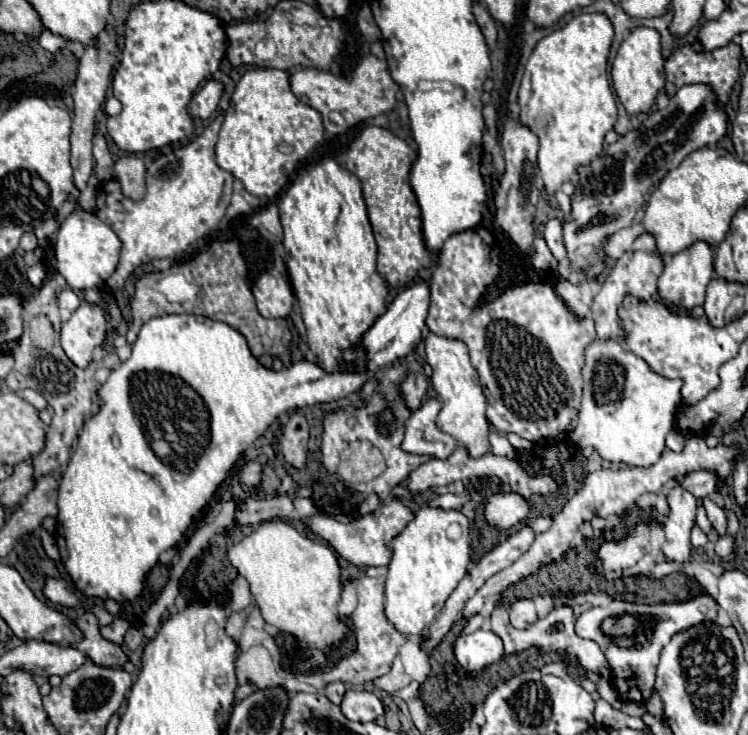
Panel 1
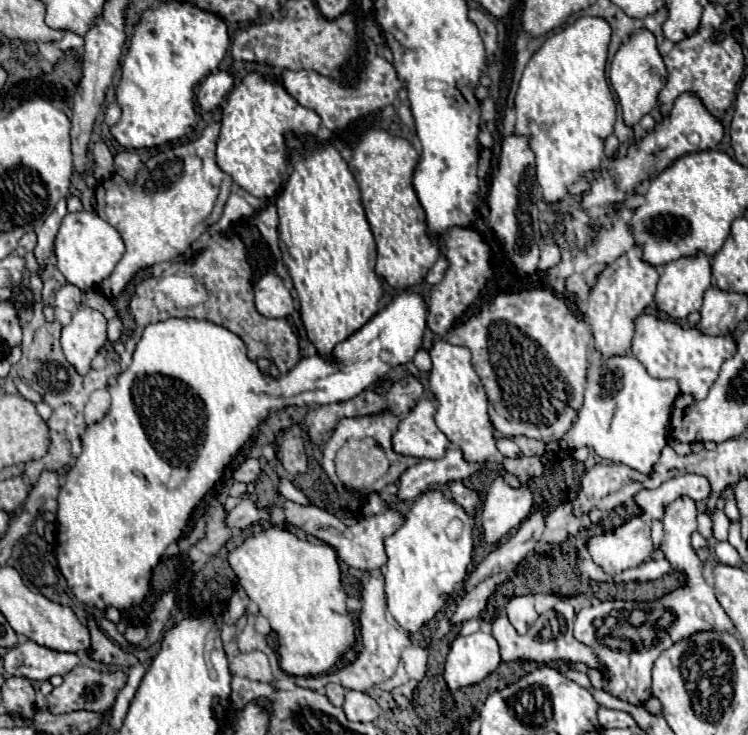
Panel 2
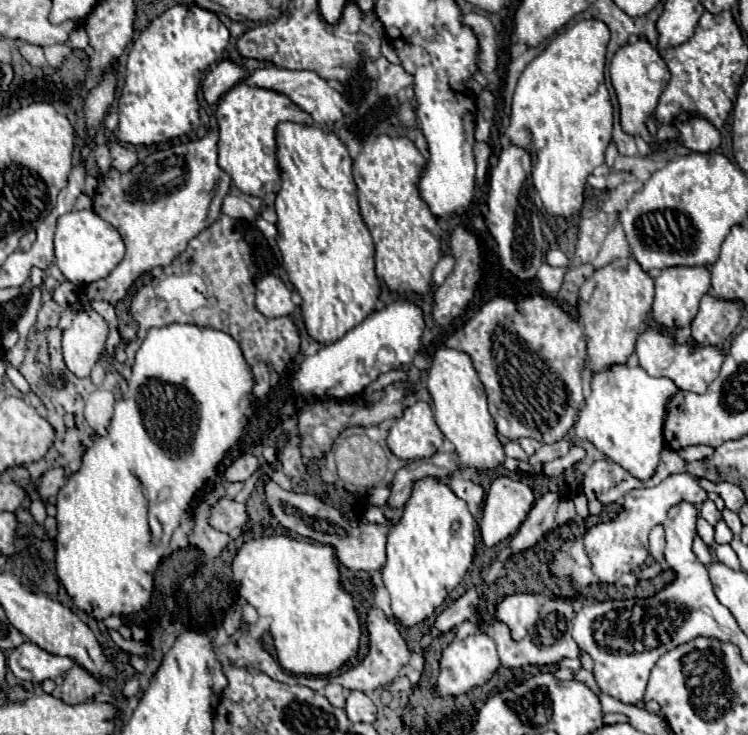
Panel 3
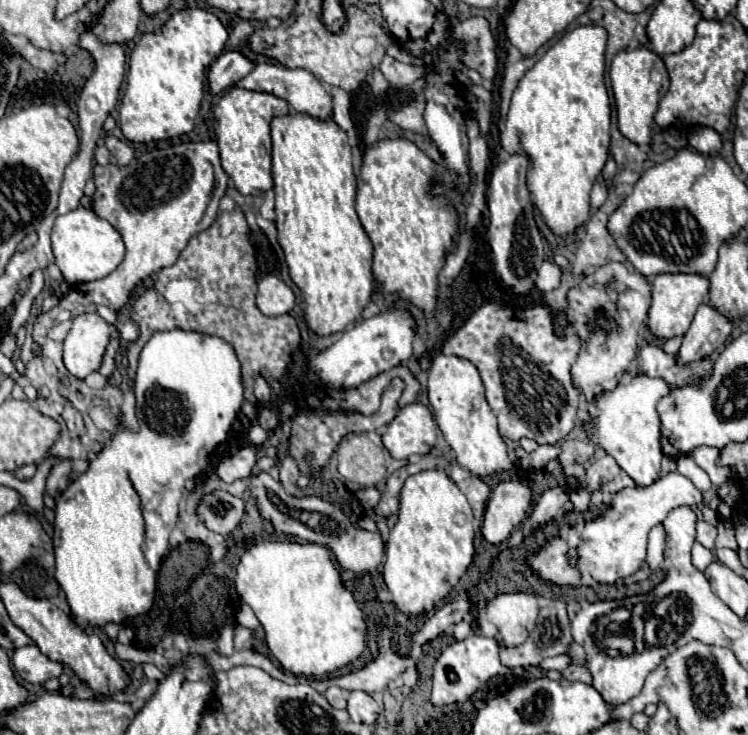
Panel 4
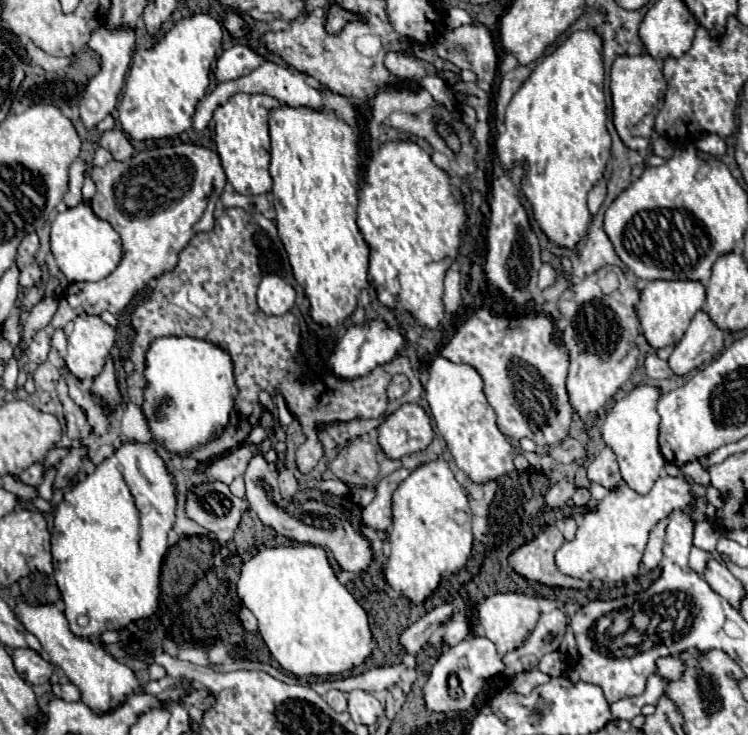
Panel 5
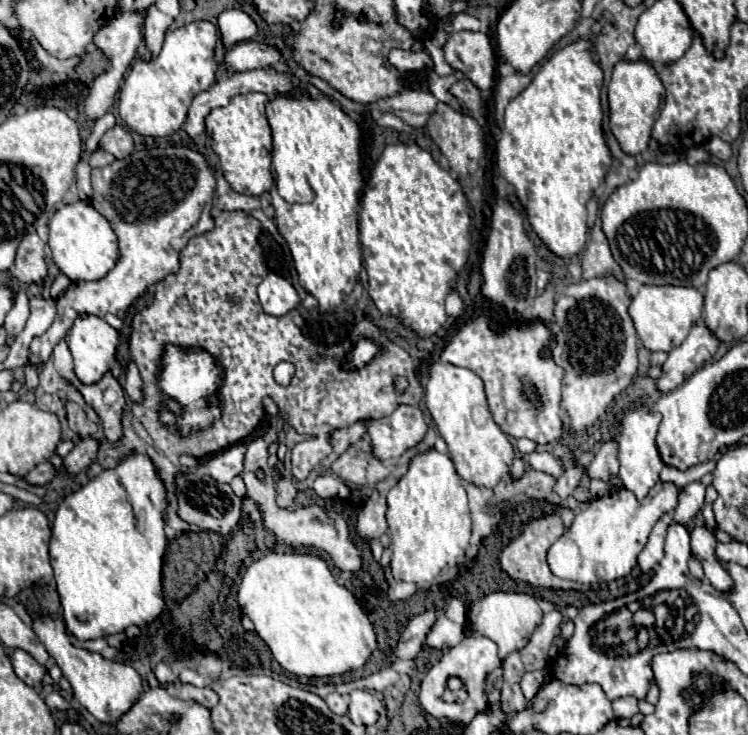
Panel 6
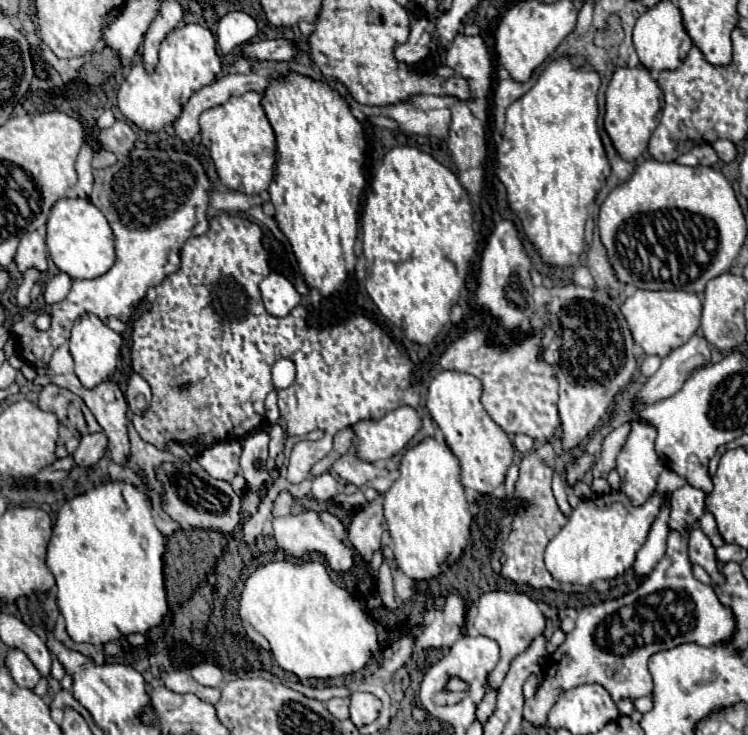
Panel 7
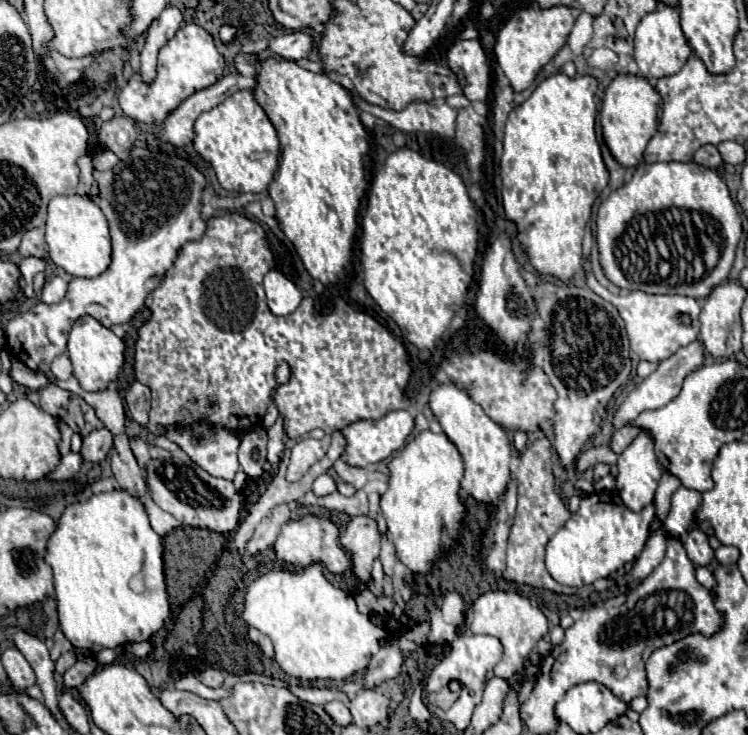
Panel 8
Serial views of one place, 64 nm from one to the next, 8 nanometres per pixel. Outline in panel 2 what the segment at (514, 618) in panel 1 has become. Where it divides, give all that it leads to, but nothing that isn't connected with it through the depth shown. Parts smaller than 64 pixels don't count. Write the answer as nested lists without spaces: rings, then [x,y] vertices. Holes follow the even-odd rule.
[[[514,596],[508,600],[508,604],[504,606],[504,612],[510,620],[510,624],[516,628],[518,634],[526,634],[526,630],[536,622],[538,612],[534,610],[532,604],[532,596]]]

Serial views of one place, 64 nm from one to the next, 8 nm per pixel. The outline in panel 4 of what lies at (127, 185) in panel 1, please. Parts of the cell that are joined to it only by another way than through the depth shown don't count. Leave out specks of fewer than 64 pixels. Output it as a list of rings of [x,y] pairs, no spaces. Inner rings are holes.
[[[106,136],[106,148],[110,150],[112,154],[112,162],[114,164],[128,164],[132,158],[134,158],[134,150],[122,140],[122,138],[116,138],[116,136]]]

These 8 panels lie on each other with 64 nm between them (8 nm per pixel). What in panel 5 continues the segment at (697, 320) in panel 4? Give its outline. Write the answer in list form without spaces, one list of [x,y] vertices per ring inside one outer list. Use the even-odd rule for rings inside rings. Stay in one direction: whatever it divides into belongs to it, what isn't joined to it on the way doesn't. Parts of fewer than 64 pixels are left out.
[[[698,312],[686,330],[680,344],[668,358],[668,366],[674,376],[686,376],[688,372],[710,362],[724,346],[724,332],[708,320],[706,312]]]

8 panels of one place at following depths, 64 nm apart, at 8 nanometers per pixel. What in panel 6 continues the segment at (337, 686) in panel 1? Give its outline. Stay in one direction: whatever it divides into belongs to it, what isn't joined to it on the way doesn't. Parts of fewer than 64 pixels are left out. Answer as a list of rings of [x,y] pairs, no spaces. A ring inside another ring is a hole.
[[[328,694],[326,704],[338,716],[344,716],[348,712],[348,700],[344,696],[340,696],[340,694]]]

